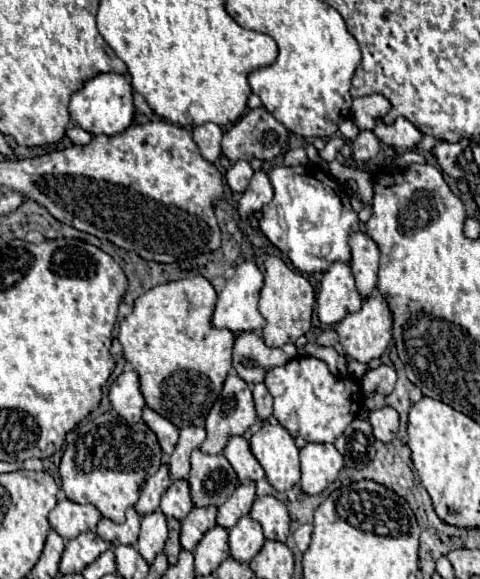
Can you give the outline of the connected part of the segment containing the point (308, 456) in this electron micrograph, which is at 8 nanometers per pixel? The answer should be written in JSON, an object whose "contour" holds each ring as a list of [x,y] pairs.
{"contour":[[[307,443],[301,449],[301,489],[317,495],[327,489],[339,475],[343,457],[333,443]]]}

